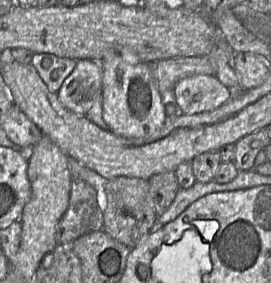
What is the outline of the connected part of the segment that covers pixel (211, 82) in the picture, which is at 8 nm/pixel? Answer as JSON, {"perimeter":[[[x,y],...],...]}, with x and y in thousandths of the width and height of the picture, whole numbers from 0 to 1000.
{"perimeter":[[[716,265],[664,283],[642,336],[672,399],[716,406],[808,382],[856,346],[860,325],[790,265]]]}

